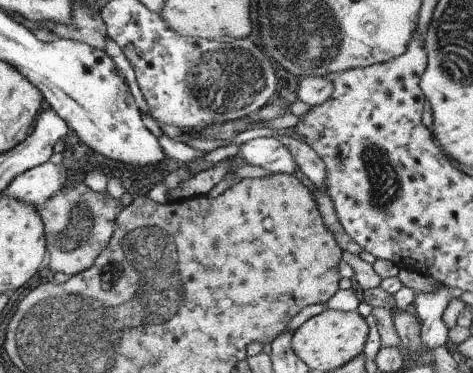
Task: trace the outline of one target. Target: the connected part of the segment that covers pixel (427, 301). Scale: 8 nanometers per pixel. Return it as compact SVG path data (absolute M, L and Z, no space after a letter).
M441 285L441 289L433 293L418 292L414 300L416 315L421 322L421 347L437 349L447 345L449 331L443 325L442 315L451 298L451 289Z

